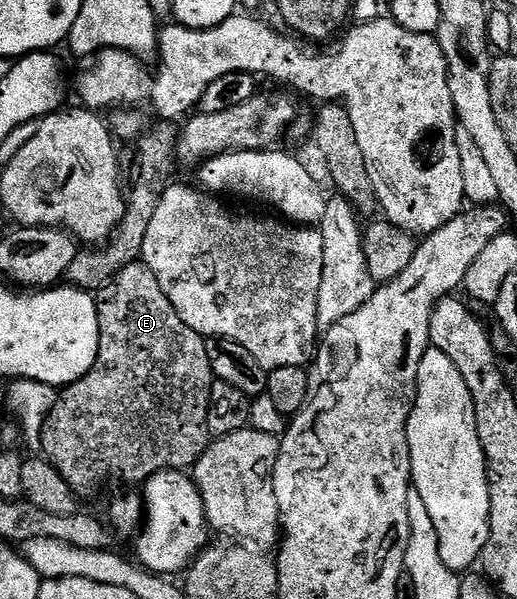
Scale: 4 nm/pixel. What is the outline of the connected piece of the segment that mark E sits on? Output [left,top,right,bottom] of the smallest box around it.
[41,262,211,497]

